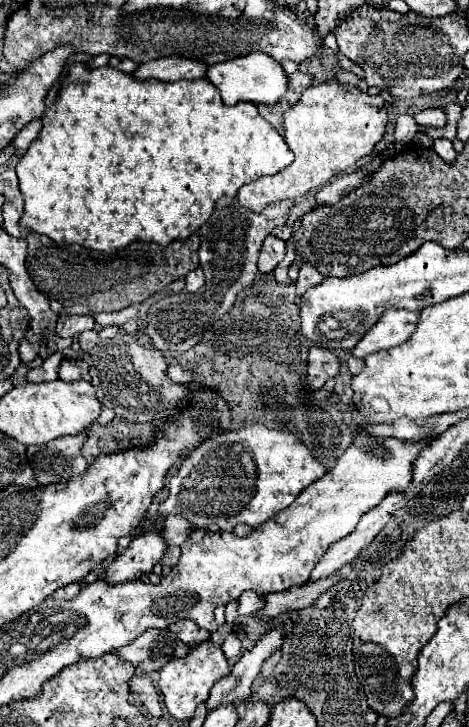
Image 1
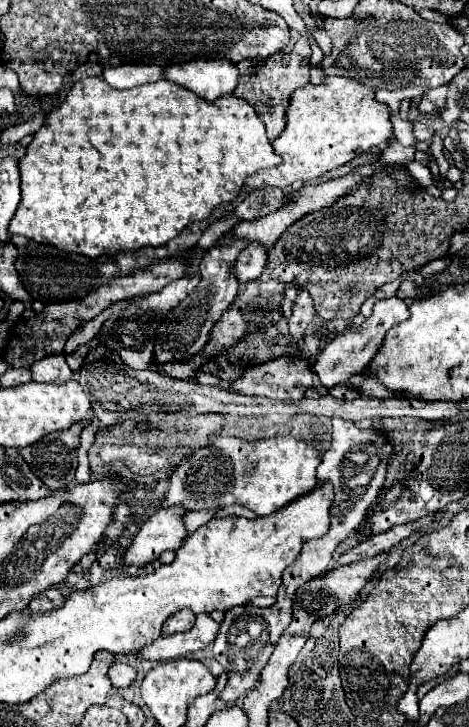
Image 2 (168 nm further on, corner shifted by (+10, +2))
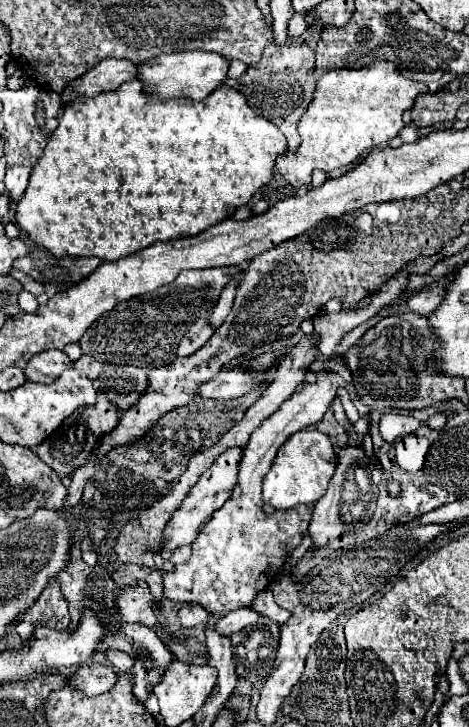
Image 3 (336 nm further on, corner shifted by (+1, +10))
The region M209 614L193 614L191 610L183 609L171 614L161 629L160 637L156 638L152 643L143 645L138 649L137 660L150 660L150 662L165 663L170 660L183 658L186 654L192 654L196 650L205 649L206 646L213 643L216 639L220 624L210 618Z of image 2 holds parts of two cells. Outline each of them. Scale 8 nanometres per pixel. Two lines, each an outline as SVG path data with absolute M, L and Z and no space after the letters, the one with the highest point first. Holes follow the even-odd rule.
M183 609L171 614L161 629L161 635L170 635L177 632L186 632L192 629L196 621L196 615L191 610Z
M209 614L196 615L192 629L170 635L160 635L152 643L138 649L137 660L165 663L183 658L196 650L205 649L216 639L220 624L210 618Z

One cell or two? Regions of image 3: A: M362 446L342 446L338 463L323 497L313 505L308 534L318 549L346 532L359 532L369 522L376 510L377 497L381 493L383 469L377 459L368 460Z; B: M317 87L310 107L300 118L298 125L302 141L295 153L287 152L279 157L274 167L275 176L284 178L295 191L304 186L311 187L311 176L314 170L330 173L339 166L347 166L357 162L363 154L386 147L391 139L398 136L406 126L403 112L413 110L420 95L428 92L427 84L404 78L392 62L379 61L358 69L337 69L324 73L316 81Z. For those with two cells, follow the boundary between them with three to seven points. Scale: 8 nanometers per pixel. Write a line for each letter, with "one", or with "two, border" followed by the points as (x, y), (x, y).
A: one
B: one

